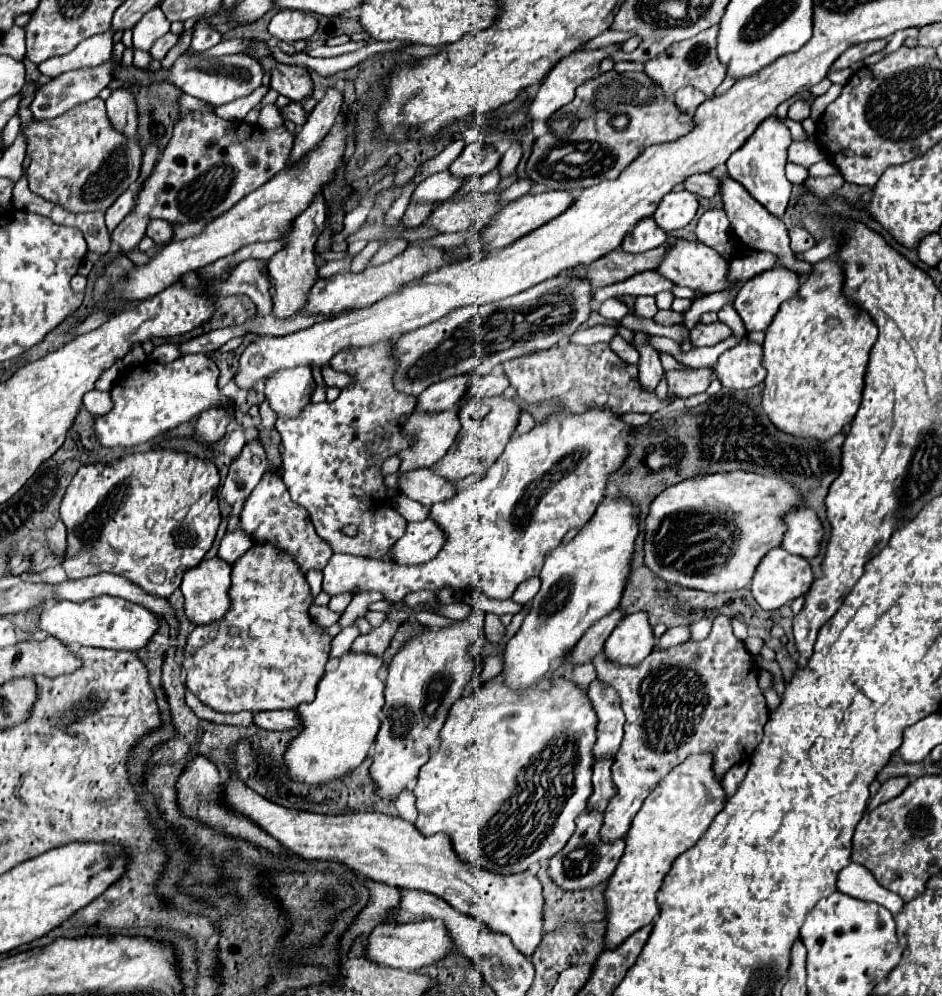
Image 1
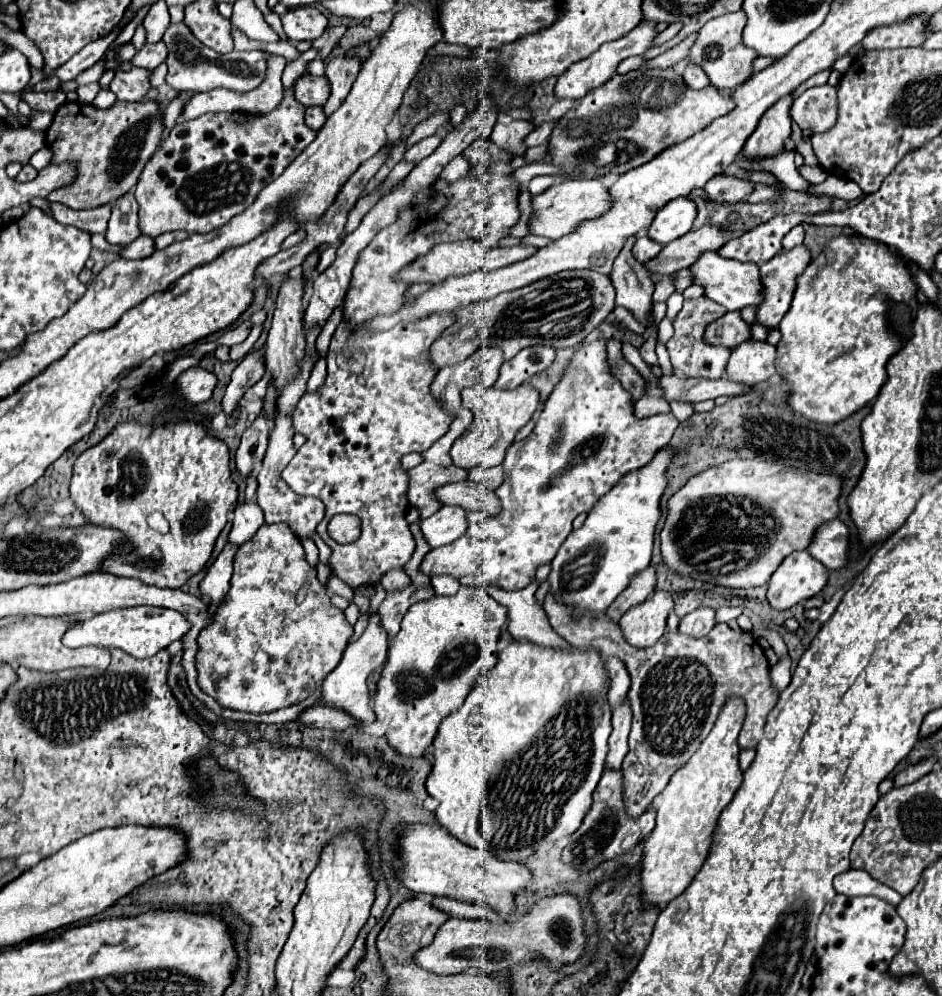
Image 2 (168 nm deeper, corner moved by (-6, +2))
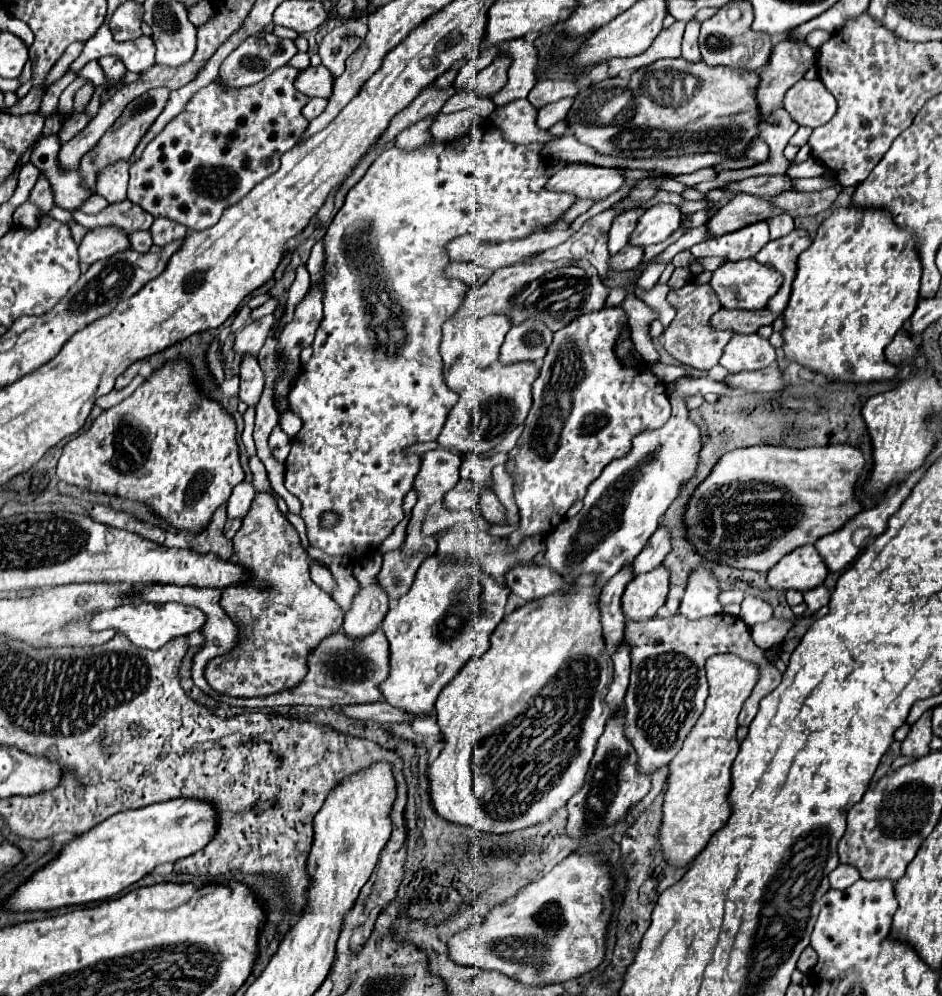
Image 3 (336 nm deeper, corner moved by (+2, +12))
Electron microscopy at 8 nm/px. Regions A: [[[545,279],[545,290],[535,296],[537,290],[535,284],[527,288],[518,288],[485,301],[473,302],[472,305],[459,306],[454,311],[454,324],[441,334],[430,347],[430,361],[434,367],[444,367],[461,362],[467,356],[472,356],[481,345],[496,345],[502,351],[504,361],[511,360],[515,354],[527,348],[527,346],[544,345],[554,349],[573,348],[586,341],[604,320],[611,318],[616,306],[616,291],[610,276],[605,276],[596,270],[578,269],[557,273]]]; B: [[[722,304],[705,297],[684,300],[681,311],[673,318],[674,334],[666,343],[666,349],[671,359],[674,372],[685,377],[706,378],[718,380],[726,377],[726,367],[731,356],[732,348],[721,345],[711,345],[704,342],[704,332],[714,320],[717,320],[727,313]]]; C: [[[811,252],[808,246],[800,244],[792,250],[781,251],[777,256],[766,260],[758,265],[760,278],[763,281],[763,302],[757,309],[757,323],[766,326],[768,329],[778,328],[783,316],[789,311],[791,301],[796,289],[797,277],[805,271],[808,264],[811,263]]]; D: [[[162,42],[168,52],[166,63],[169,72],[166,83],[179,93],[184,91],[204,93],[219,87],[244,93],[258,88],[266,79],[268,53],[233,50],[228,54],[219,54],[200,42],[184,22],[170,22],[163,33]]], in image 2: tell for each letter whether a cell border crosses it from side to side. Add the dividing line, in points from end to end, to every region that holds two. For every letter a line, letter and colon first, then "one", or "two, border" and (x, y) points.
A: one
B: one
C: one
D: one

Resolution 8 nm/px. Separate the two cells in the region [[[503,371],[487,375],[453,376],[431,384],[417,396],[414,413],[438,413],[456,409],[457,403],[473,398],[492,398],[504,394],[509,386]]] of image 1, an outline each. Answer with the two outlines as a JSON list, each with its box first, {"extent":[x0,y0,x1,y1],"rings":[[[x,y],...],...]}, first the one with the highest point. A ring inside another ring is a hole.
[{"extent":[461,370,509,402],"rings":[[[495,370],[487,375],[474,374],[461,402],[473,398],[492,398],[503,395],[503,391],[509,385],[507,376],[500,370]]]},{"extent":[414,375,472,413],"rings":[[[461,375],[431,384],[417,396],[414,413],[438,413],[456,409],[471,380],[472,375]]]}]

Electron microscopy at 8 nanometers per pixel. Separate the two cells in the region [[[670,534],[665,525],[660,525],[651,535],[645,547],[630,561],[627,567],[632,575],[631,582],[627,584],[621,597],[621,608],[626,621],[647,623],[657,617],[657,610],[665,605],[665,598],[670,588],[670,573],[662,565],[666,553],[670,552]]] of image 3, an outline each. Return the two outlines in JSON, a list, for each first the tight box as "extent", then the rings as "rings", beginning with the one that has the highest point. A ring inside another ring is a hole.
[{"extent":[627,525,670,577],"rings":[[[660,525],[651,535],[645,547],[638,552],[637,556],[630,561],[627,567],[630,568],[632,577],[647,574],[657,566],[662,565],[666,553],[670,552],[670,534],[665,525]]]},{"extent":[621,565,670,623],"rings":[[[664,565],[647,574],[632,577],[621,597],[626,621],[647,623],[657,617],[657,610],[665,605],[670,588],[670,573]]]}]

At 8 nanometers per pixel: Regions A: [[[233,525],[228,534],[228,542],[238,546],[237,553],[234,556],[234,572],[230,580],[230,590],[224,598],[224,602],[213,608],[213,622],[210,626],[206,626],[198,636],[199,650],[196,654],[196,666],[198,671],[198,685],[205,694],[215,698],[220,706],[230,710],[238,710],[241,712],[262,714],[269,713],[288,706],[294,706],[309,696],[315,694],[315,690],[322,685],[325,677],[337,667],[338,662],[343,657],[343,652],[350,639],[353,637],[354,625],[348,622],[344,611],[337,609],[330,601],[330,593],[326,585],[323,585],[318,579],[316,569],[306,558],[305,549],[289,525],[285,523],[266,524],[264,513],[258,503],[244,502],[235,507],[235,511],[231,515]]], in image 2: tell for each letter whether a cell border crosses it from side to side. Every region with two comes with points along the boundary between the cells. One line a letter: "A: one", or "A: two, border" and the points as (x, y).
A: two, border (265, 523), (251, 536), (238, 547)

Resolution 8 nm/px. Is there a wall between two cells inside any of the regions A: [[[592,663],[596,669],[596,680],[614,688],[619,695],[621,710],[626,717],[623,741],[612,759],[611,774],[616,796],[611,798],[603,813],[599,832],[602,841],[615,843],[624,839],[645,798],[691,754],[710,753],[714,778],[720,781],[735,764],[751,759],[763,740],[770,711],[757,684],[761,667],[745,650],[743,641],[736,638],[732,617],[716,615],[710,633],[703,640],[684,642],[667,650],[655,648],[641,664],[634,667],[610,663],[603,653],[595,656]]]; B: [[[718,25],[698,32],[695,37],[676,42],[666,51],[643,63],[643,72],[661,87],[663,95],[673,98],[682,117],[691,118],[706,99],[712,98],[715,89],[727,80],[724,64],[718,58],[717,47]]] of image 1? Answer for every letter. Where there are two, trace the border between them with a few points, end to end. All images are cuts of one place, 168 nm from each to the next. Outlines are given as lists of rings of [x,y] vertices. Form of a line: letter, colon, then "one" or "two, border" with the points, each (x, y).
A: one
B: two, border (673, 97), (681, 87), (691, 86), (698, 89), (706, 98)

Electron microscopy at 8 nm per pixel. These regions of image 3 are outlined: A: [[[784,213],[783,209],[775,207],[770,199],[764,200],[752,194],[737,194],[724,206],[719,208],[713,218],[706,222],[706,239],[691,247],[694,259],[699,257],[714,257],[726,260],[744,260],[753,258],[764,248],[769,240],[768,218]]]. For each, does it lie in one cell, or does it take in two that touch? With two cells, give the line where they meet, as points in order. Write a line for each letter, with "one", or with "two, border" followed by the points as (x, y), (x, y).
A: two, border (766, 221), (760, 219), (728, 233), (706, 239)

